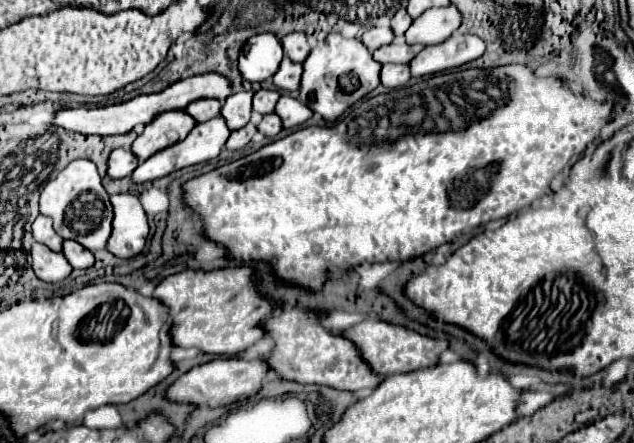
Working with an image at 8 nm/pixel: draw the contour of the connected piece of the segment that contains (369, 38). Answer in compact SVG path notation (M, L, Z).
M373 27L373 29L365 31L363 37L361 37L361 41L365 43L365 47L369 51L375 51L375 49L379 49L383 45L389 45L393 39L395 39L395 35L393 35L393 31L389 27Z

